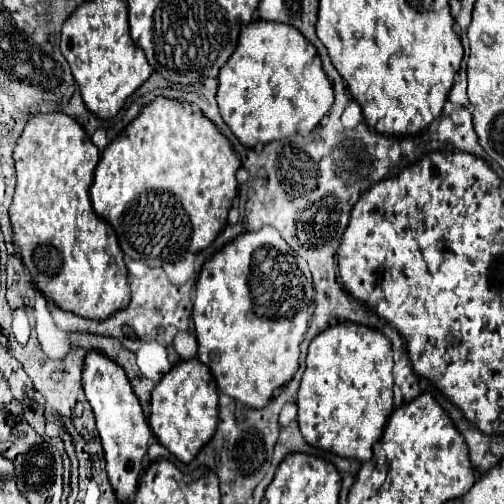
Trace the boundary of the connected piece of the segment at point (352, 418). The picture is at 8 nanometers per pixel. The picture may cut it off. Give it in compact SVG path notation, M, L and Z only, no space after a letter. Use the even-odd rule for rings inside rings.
M340 322L322 330L308 348L306 370L298 388L298 424L304 440L312 446L330 450L338 456L370 460L372 448L380 440L384 424L394 410L392 402L392 342L378 330L358 326L356 322Z

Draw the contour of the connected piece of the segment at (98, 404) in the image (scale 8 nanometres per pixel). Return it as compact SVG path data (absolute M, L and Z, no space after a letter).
M90 350L84 358L82 388L96 416L96 426L98 426L102 446L104 446L110 484L114 490L118 490L116 492L118 498L128 500L136 492L138 472L142 468L142 458L148 450L148 438L150 438L150 426L144 418L138 396L134 394L126 378L126 372L114 360L106 358L98 350Z

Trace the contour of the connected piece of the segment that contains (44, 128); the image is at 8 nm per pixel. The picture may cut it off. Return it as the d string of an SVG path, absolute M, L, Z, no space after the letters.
M62 112L36 114L34 118L30 118L14 150L18 184L14 204L10 206L10 220L14 226L14 242L20 248L20 256L28 266L36 288L48 300L54 300L54 304L62 310L70 310L84 318L102 320L130 302L130 288L126 280L128 272L124 266L124 254L118 246L116 234L108 222L94 214L90 204L88 188L92 184L98 160L100 150L90 138L86 138L84 128L74 118Z

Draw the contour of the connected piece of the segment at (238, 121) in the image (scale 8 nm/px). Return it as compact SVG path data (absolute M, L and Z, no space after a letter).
M254 20L242 28L238 46L230 56L230 62L226 62L226 66L222 66L218 74L216 102L224 122L230 126L234 136L244 146L252 148L258 142L268 144L272 140L288 138L294 134L310 134L320 124L322 116L330 110L334 102L334 90L322 70L322 62L316 48L306 42L304 34L298 28L280 22Z

